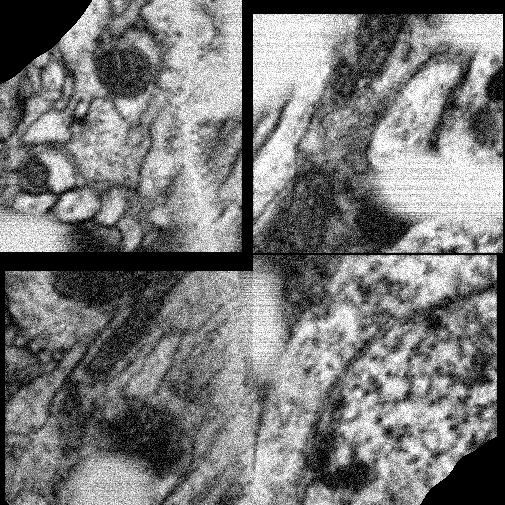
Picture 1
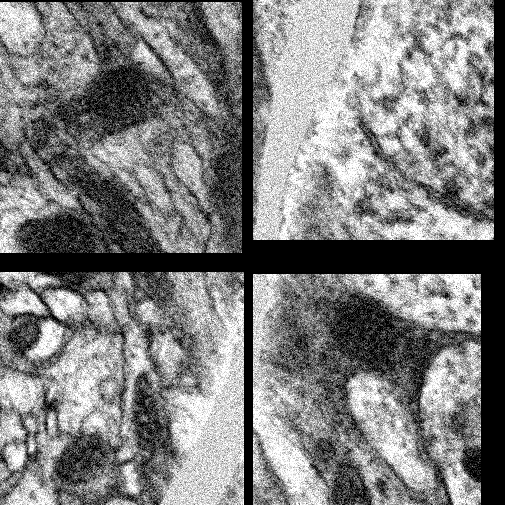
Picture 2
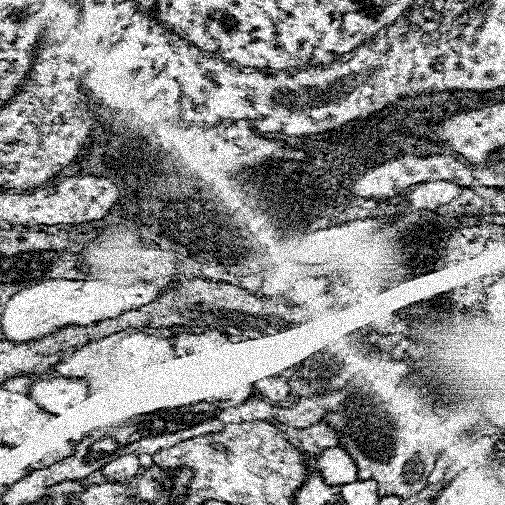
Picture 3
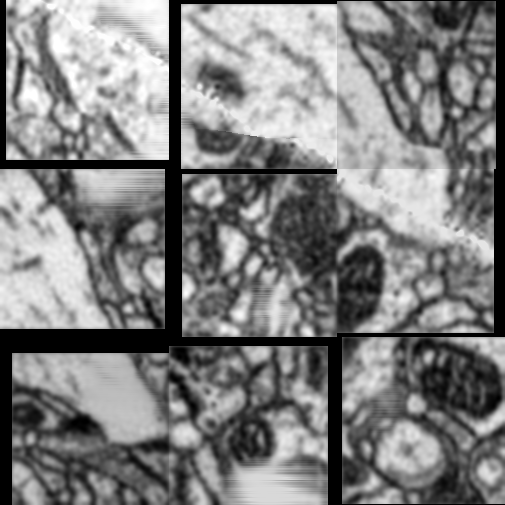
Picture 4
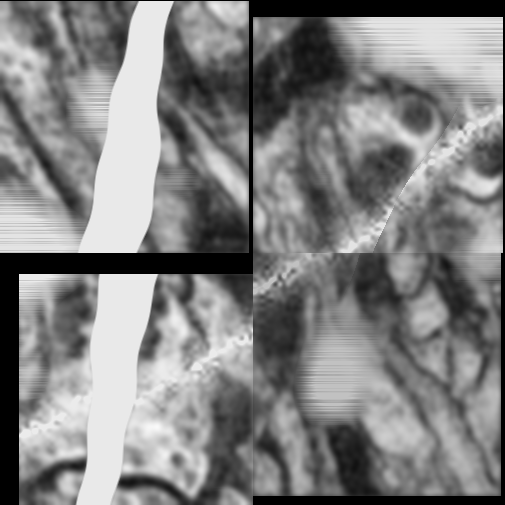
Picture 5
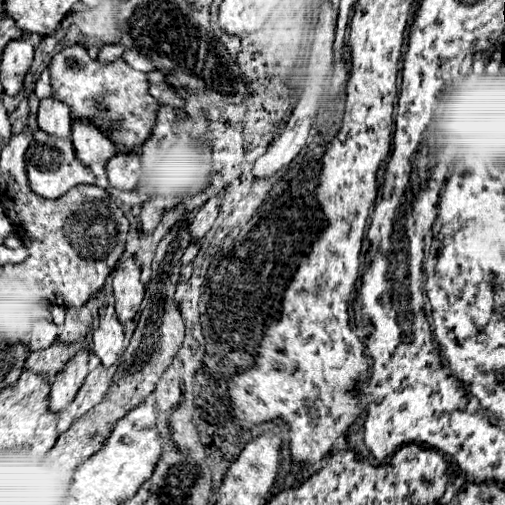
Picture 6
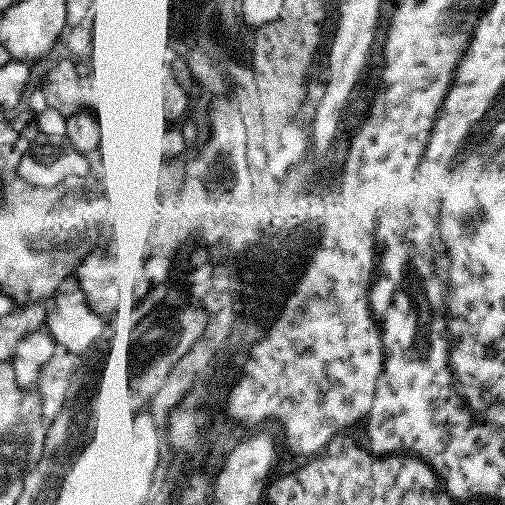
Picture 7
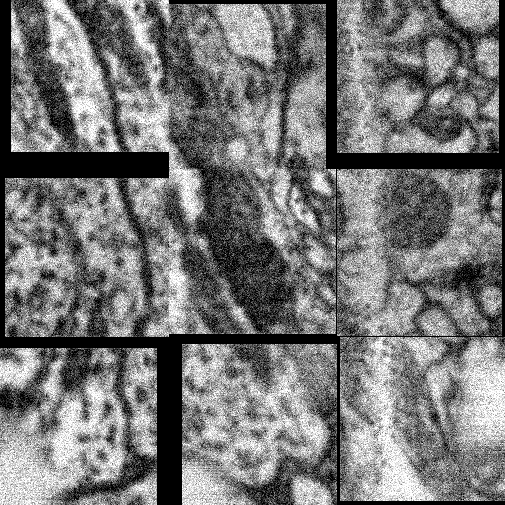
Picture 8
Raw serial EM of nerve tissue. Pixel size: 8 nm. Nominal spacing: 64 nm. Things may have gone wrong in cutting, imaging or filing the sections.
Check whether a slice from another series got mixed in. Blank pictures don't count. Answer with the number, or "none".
4

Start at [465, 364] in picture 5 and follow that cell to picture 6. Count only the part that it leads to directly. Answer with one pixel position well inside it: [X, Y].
[69, 380]

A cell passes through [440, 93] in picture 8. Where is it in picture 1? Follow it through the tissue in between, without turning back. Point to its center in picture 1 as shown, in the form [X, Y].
[33, 205]

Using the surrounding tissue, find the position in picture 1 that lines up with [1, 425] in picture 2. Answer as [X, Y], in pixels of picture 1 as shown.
[33, 99]

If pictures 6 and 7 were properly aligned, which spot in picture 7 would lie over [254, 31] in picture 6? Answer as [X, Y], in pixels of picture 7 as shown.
[274, 12]

